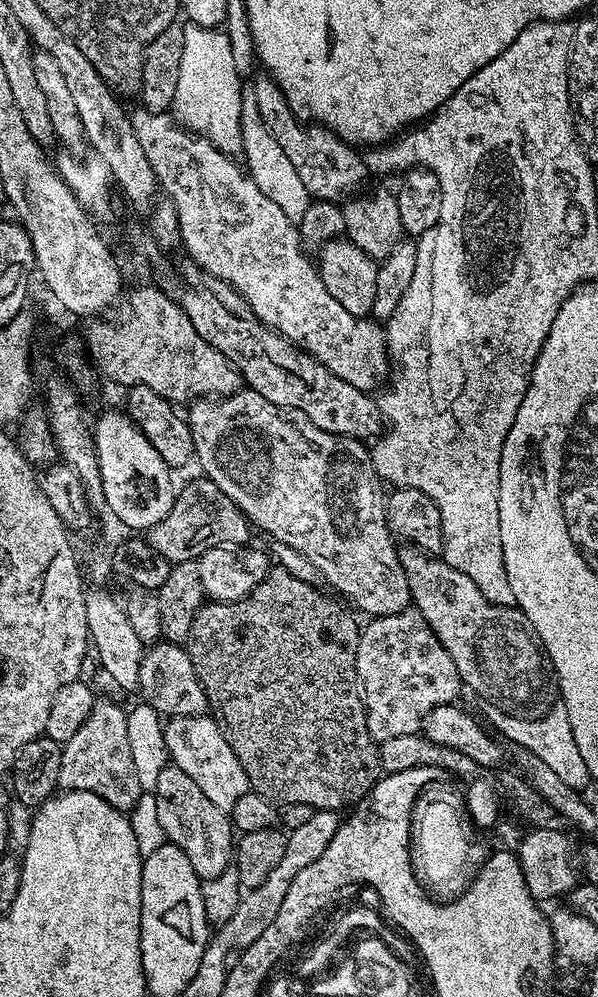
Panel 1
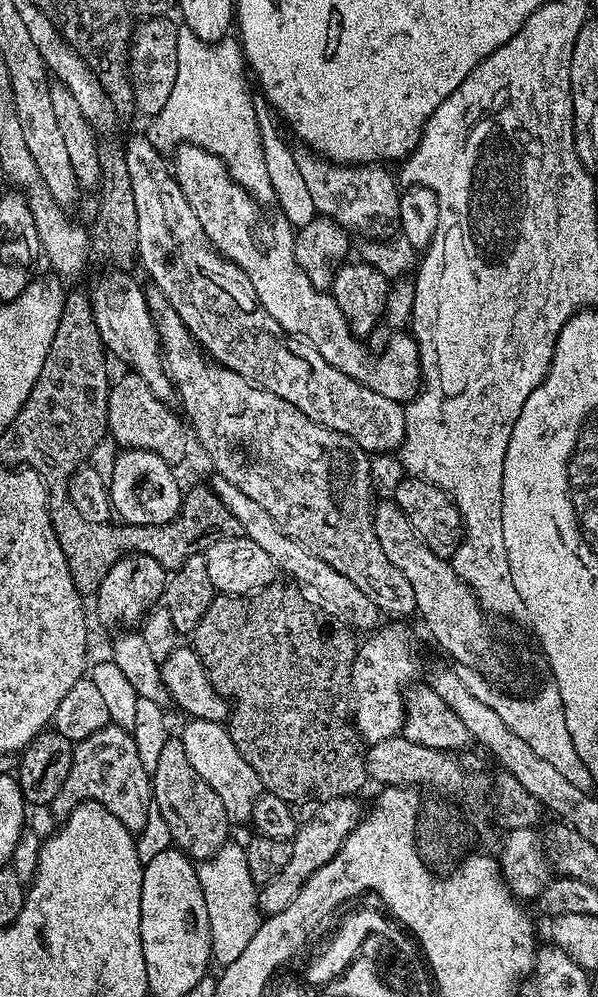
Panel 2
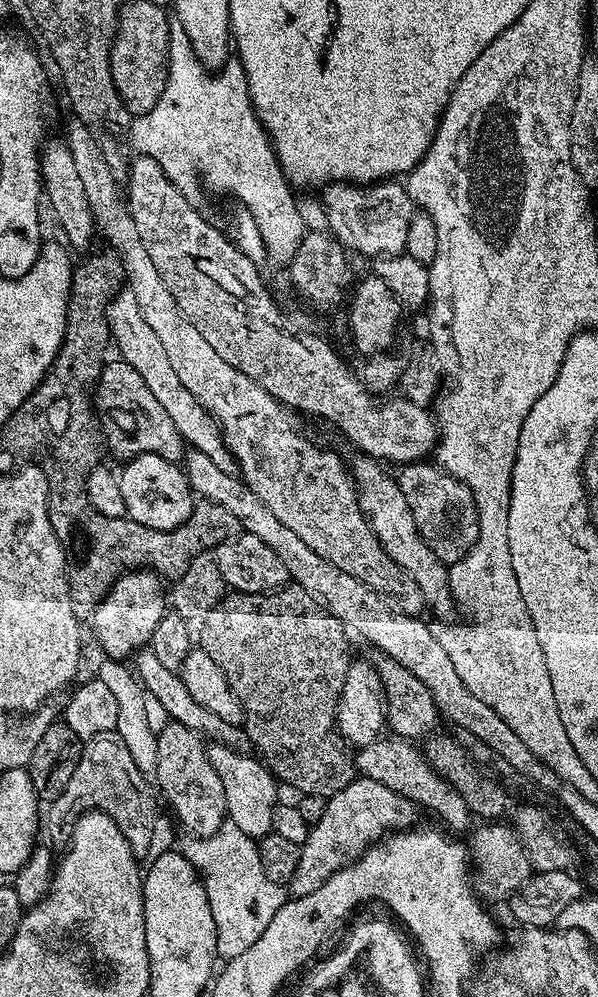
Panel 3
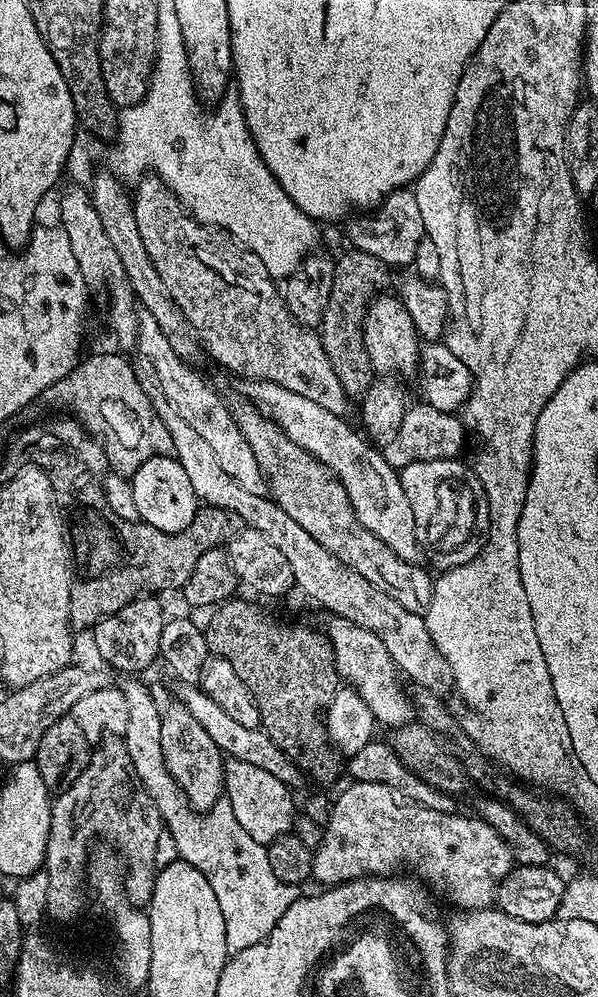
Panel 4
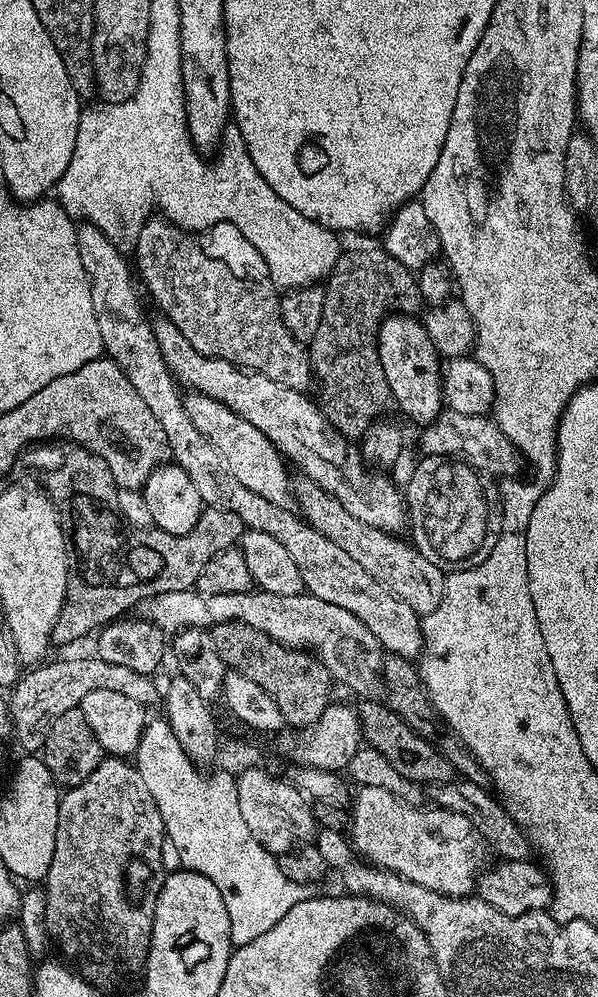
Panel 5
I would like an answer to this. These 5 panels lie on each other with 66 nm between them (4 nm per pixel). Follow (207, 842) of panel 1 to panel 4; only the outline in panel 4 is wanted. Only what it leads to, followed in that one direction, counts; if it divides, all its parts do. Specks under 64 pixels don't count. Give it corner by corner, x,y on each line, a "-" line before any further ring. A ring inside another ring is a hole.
182,706
164,708
162,722
162,754
164,765
168,767
176,785
196,810
207,810
216,805
224,790
224,761
226,759
218,746
214,746
214,738
202,730
201,724

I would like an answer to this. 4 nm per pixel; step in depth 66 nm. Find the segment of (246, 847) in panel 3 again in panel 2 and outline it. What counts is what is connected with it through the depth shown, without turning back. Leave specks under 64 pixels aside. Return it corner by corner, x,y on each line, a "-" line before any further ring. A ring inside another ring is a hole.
229,842
212,855
211,860
196,864
198,882
202,886
202,898
206,902
206,918
210,922
212,960
223,966
238,959
246,950
250,938
258,930
262,909
258,903
258,880
250,874
245,845

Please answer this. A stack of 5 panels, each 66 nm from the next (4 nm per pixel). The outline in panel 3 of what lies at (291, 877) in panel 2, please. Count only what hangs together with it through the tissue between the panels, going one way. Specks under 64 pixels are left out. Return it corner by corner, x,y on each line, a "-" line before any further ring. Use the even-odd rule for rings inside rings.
365,776
352,780
346,790
327,797
322,818
311,825
308,837
300,845
298,866
292,879
287,881
287,891
293,897
314,894
314,890
318,890
318,886
322,886
326,878
348,867
353,858
363,856
365,848
372,847
377,840
384,839
386,834
413,827
415,820
412,819
416,812
418,813
417,805
394,790
382,786
382,782
374,782

